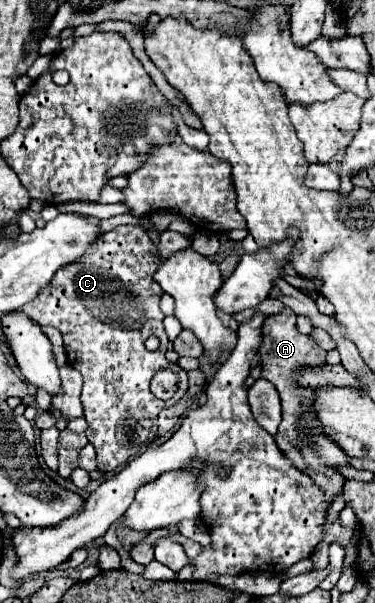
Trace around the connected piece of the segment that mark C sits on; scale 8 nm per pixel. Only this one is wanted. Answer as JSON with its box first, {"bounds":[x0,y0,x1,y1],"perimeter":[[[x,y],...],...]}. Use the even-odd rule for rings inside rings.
{"bounds":[22,225,188,473],"perimeter":[[[120,225],[100,235],[80,261],[58,269],[36,299],[22,309],[36,323],[56,327],[62,333],[68,363],[84,377],[80,399],[88,421],[86,437],[96,449],[102,473],[114,471],[148,449],[158,435],[158,413],[180,401],[188,389],[186,371],[172,369],[172,363],[164,357],[168,343],[160,311],[164,291],[152,279],[162,259],[154,253],[156,245],[144,229]],[[150,335],[160,339],[158,351],[144,347]],[[160,369],[172,369],[180,377],[180,387],[170,401],[160,401],[150,393],[150,379]]]}

